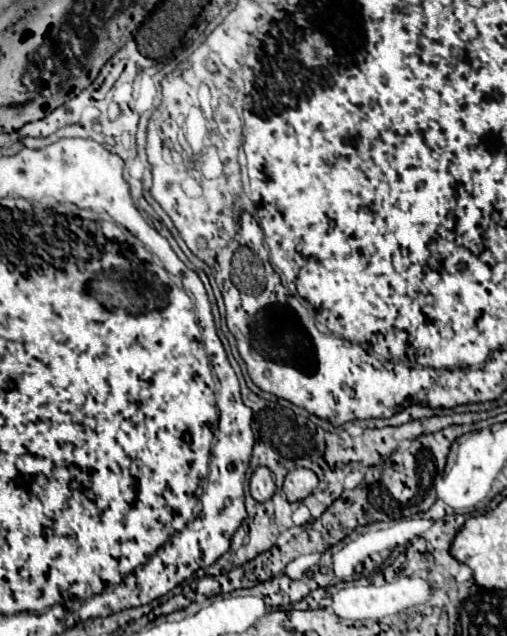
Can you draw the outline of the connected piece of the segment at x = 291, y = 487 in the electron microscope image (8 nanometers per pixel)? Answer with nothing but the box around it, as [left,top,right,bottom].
[284,470,318,502]

